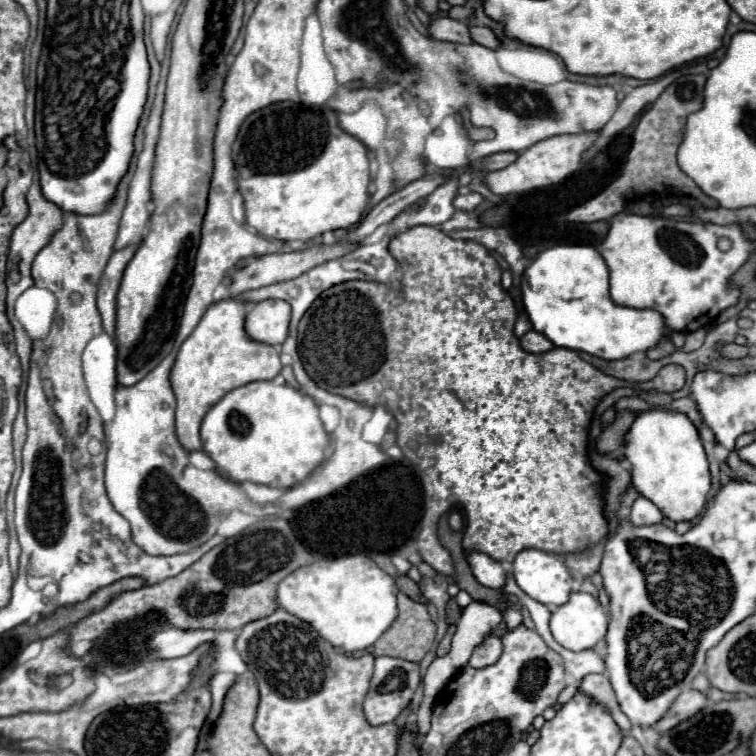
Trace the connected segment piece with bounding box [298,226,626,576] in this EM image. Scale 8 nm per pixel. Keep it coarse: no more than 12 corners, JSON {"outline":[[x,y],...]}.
{"outline":[[414,226],[400,288],[298,322],[326,392],[384,406],[418,552],[580,552],[608,530],[590,416],[626,382],[524,352],[500,266]]}

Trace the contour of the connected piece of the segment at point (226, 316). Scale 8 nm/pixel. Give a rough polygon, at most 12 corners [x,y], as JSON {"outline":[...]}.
{"outline":[[214,302],[176,354],[176,436],[202,448],[208,408],[272,380],[278,348],[248,340],[244,302]]}

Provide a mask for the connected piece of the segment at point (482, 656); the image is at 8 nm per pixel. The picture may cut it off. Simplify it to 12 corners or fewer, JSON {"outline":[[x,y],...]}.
{"outline":[[490,634],[474,648],[468,664],[494,664],[502,654],[500,638]]}

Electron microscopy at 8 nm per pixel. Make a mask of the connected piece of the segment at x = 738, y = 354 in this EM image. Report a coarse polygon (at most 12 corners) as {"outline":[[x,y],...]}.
{"outline":[[738,344],[722,346],[726,358],[744,358],[748,354],[748,346]]}

